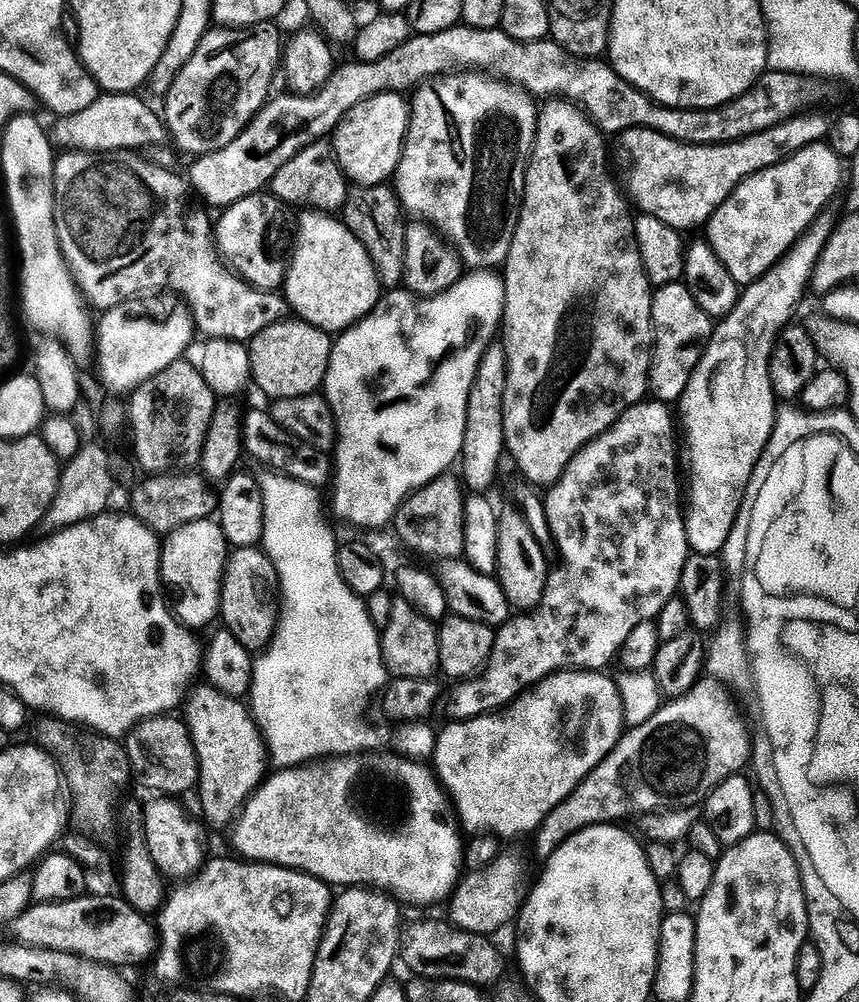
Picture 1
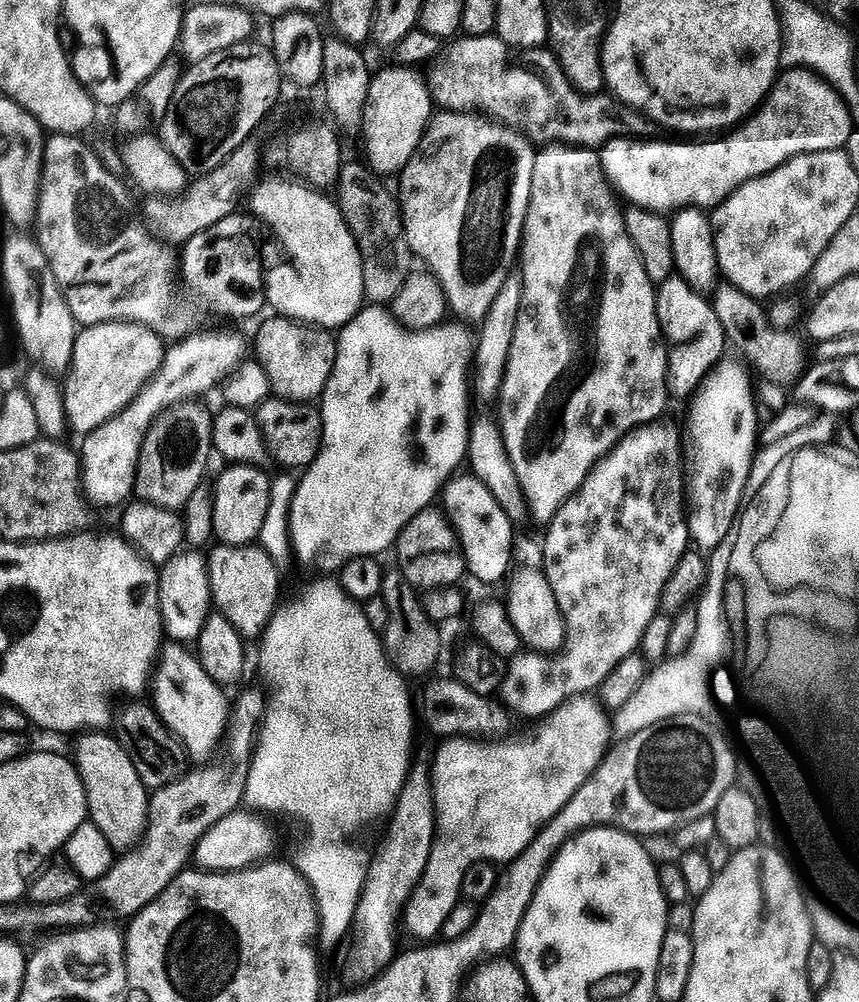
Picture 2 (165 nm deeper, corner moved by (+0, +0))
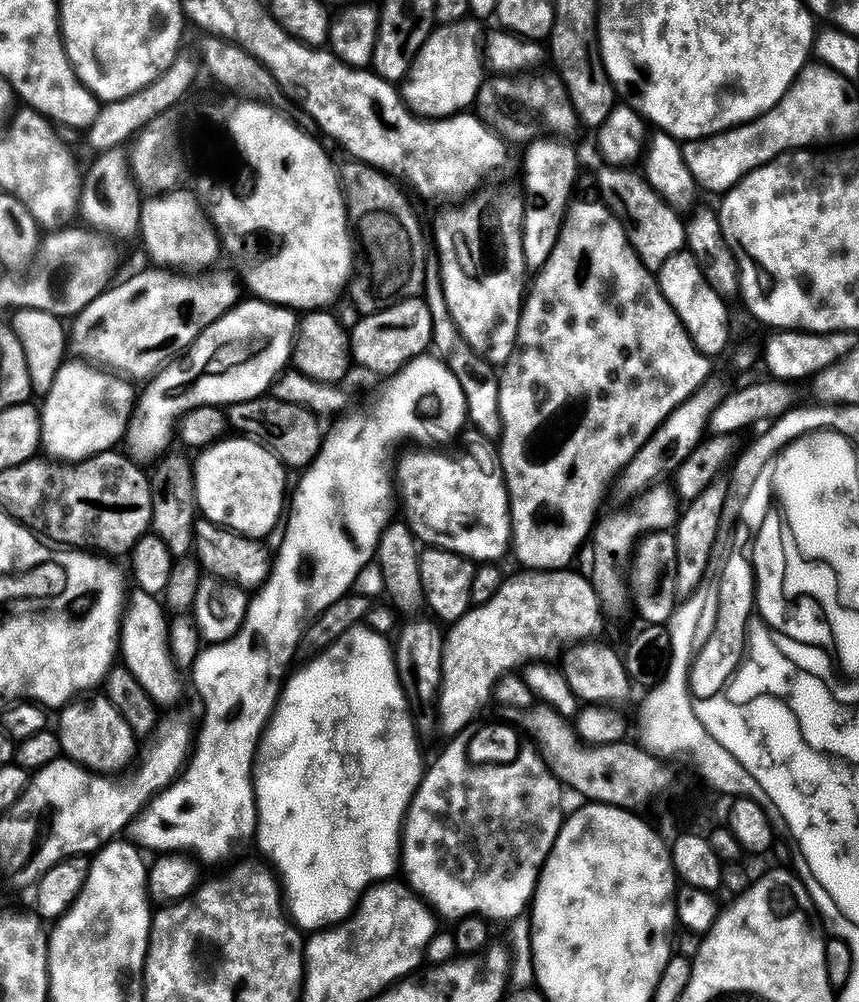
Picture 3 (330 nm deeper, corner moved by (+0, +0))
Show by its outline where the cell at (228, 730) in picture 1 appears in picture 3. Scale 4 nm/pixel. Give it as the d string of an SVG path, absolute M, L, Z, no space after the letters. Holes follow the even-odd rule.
M139 590L133 593L127 601L122 621L122 664L132 671L134 678L138 678L156 705L161 709L168 708L178 703L184 692L184 684L180 681L182 672L172 657L172 645L168 638L170 620L164 617L165 605L157 597Z

